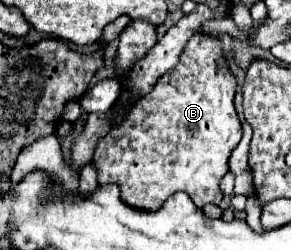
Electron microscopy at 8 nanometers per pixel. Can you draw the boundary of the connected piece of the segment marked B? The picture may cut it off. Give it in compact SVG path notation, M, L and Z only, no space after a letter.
M195 34L179 56L179 64L163 74L155 88L145 98L135 102L127 116L119 118L113 130L97 144L93 158L97 182L101 186L117 184L121 188L121 200L137 210L159 210L161 204L175 192L185 192L199 208L207 202L219 204L223 200L219 182L229 170L227 162L233 148L241 140L241 122L233 106L233 96L235 78L221 56L221 42Z

